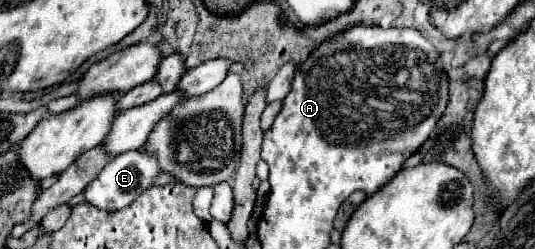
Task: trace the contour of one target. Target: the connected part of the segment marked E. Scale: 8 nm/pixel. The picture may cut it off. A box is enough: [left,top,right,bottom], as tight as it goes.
[84,149,160,211]

